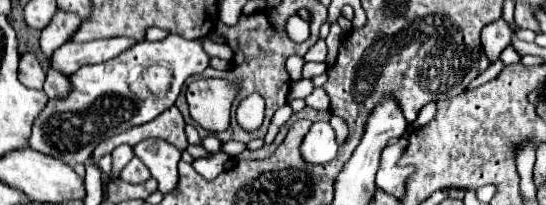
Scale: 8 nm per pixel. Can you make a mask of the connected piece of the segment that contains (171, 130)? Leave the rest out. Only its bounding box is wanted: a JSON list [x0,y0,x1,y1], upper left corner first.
[93,107,188,159]

